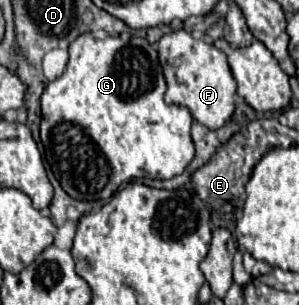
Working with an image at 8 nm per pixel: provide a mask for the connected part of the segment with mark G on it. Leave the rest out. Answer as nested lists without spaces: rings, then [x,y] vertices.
[[[83,33],[69,45],[69,63],[67,63],[65,73],[61,77],[57,77],[53,83],[49,83],[41,97],[41,113],[43,113],[41,115],[41,141],[45,145],[45,159],[47,159],[53,175],[65,189],[65,193],[69,193],[73,199],[79,199],[79,201],[101,201],[101,199],[109,199],[121,187],[121,183],[127,183],[131,179],[171,179],[171,177],[183,173],[183,169],[195,157],[195,145],[191,139],[193,117],[185,105],[167,105],[163,101],[165,87],[167,87],[167,83],[165,83],[163,67],[159,63],[157,47],[151,45],[143,37],[133,37],[125,43],[121,37],[109,35],[105,39],[95,39],[93,35]]]

